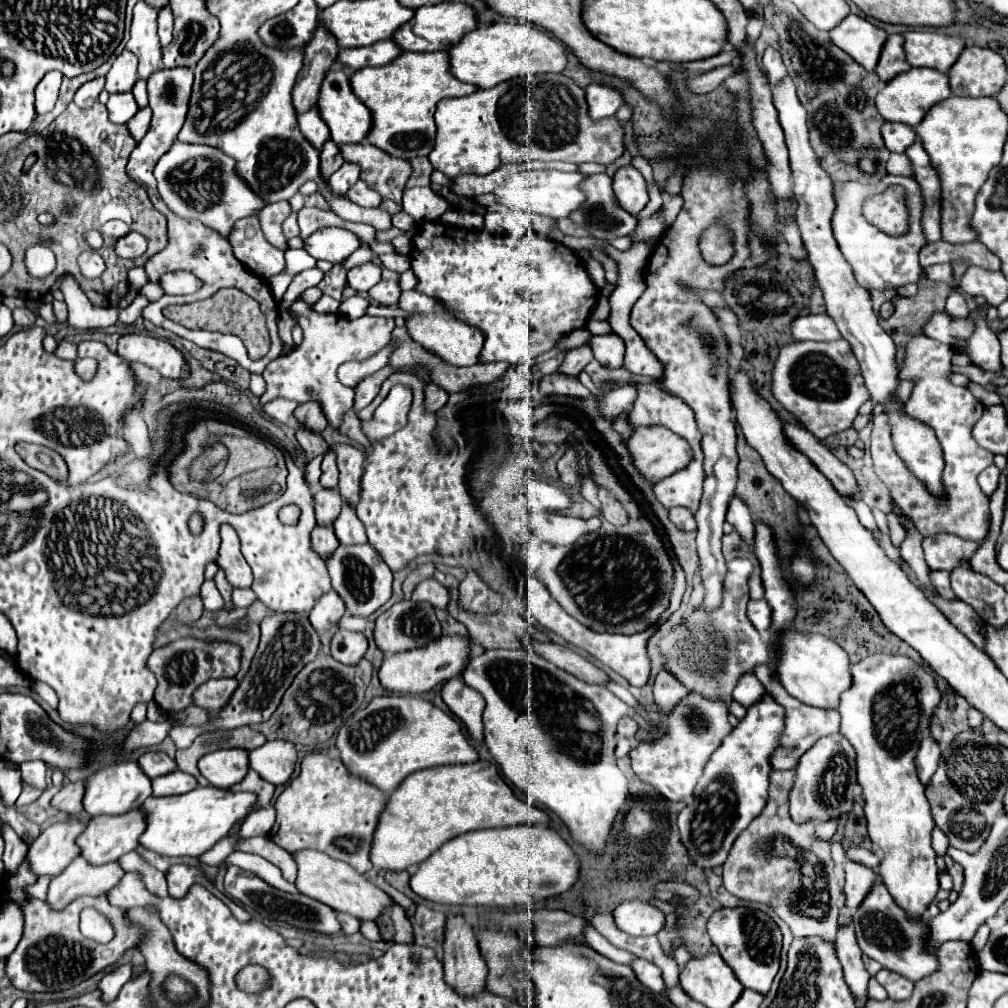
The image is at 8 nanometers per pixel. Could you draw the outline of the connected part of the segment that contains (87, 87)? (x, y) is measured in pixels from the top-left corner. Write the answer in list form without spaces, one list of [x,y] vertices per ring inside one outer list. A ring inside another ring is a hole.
[[[99,76],[99,78],[95,78],[95,80],[87,82],[87,84],[83,84],[83,86],[77,90],[73,102],[75,102],[79,108],[91,108],[93,102],[97,100],[99,92],[103,90],[103,84],[105,84],[105,78],[103,78],[103,76]]]

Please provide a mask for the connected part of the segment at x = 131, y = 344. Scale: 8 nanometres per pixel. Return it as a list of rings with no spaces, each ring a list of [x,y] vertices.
[[[121,336],[117,342],[117,354],[129,362],[141,362],[149,368],[155,368],[171,380],[183,380],[185,376],[189,376],[189,364],[183,358],[183,354],[169,342],[153,336]]]

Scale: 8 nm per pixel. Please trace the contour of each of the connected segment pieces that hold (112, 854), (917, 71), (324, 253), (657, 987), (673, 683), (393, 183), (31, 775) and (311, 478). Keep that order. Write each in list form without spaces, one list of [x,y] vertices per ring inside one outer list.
[[[135,808],[121,816],[93,816],[79,836],[77,844],[81,846],[81,856],[91,864],[107,864],[119,860],[123,854],[135,850],[139,846],[139,836],[147,828],[147,812],[143,808]]]
[[[911,68],[909,72],[903,72],[903,74],[895,76],[893,80],[889,80],[885,84],[885,88],[877,94],[875,104],[877,104],[879,114],[885,120],[917,126],[923,120],[923,116],[929,112],[931,106],[947,100],[949,96],[951,96],[951,90],[949,90],[947,74],[943,74],[939,70],[931,70],[931,68]]]
[[[323,228],[305,240],[305,250],[317,258],[333,264],[341,264],[349,254],[361,246],[357,234],[345,228]]]
[[[637,958],[637,960],[631,962],[631,968],[633,968],[635,976],[641,980],[641,984],[651,988],[653,992],[663,992],[665,990],[665,984],[663,984],[663,978],[661,978],[661,970],[655,964]]]
[[[661,670],[657,674],[653,684],[653,698],[655,698],[655,704],[665,714],[669,714],[685,696],[687,696],[687,688],[681,686],[681,682],[673,678],[667,670]]]
[[[369,142],[343,144],[339,148],[347,162],[355,162],[361,166],[361,178],[373,190],[377,190],[383,198],[391,198],[401,204],[401,194],[409,176],[413,174],[409,160],[393,158]]]
[[[39,760],[37,762],[24,762],[19,765],[19,770],[22,780],[45,790],[45,770],[47,770],[47,766],[43,762],[39,762]]]
[[[324,454],[315,457],[315,460],[311,460],[307,466],[305,466],[305,480],[311,488],[317,488],[319,486],[319,478],[321,476],[321,460],[323,460]]]

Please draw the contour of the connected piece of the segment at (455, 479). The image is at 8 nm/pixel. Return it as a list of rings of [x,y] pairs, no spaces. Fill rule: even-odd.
[[[401,370],[393,374],[389,380],[383,382],[377,398],[359,412],[359,418],[371,420],[375,408],[385,400],[385,396],[395,384],[403,384],[411,388],[413,392],[409,424],[405,426],[405,430],[391,434],[383,442],[373,442],[371,454],[367,452],[365,456],[365,474],[361,478],[361,502],[355,508],[359,514],[359,520],[365,524],[365,532],[367,532],[371,546],[381,554],[383,562],[393,572],[407,566],[407,562],[411,562],[419,554],[427,554],[427,552],[437,552],[443,556],[459,554],[469,544],[475,542],[475,540],[469,540],[469,506],[465,506],[465,498],[469,496],[467,462],[471,458],[471,452],[467,448],[461,448],[459,452],[439,452],[431,448],[431,432],[437,424],[435,424],[435,414],[427,412],[423,406],[423,386],[425,386],[423,380],[415,372],[409,372],[409,370]]]

